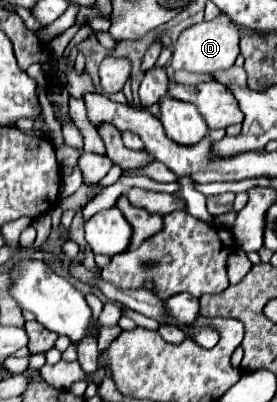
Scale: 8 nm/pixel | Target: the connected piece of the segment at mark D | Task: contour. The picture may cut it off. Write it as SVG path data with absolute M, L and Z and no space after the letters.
M220 16L216 20L210 22L200 22L194 24L190 28L186 28L178 42L174 44L174 54L170 60L170 66L174 70L188 70L188 72L216 72L216 70L226 70L234 64L236 56L240 54L238 48L238 40L240 40L240 32L238 28L230 22L228 16Z

